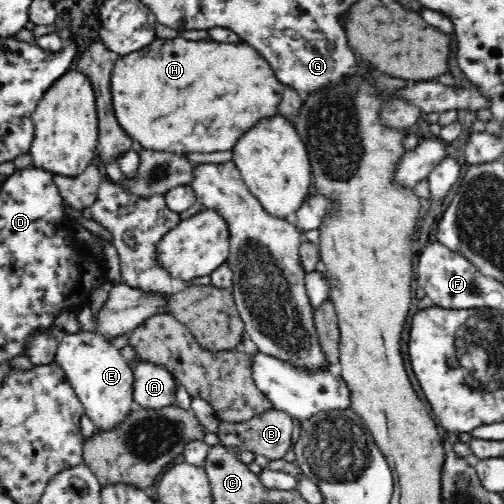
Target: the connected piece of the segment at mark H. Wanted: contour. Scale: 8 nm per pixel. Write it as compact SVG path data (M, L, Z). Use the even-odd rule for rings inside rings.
M186 38L156 39L141 50L122 55L114 64L111 86L114 115L126 134L132 140L138 140L146 150L154 148L154 151L179 155L188 153L188 150L202 150L204 154L232 150L250 126L278 112L276 108L286 87L276 78L267 60L246 42L194 42Z

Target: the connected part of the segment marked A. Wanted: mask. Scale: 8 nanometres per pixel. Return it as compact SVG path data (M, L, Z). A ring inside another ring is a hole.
M142 361L133 367L134 402L144 409L159 410L174 404L175 376L166 367Z

